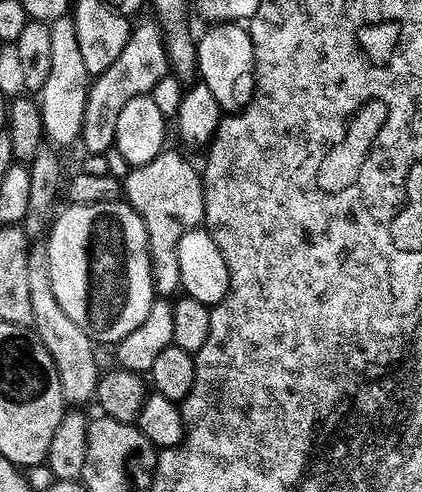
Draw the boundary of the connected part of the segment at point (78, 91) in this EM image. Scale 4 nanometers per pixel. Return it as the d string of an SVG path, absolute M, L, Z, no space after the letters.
M73 17L57 18L50 23L52 32L52 72L40 92L42 127L45 135L58 146L68 146L76 138L81 126L83 129L86 115L86 81L88 75L84 59L80 57L80 40L76 38L76 24Z

